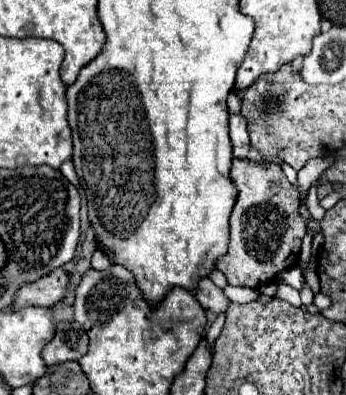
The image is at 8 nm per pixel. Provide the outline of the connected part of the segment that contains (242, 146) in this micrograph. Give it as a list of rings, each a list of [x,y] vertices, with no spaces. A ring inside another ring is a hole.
[[[231,113],[229,117],[231,123],[231,145],[233,145],[233,155],[239,159],[245,159],[249,155],[249,131],[247,131],[247,121],[241,113]]]

